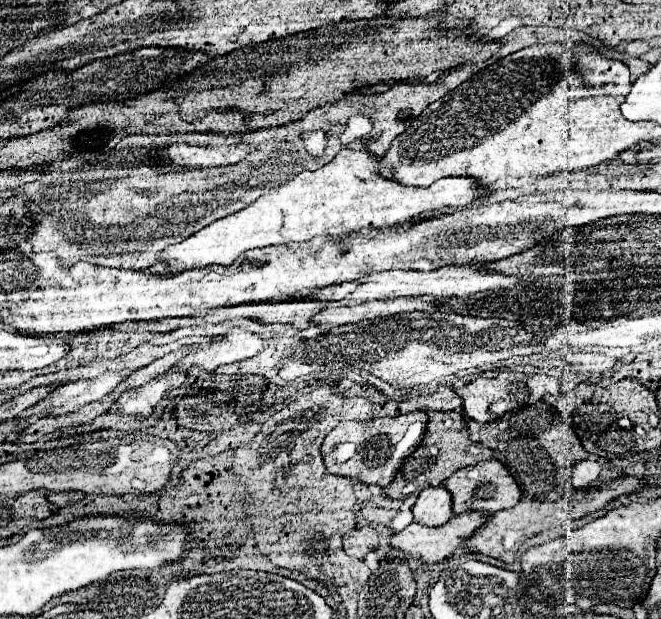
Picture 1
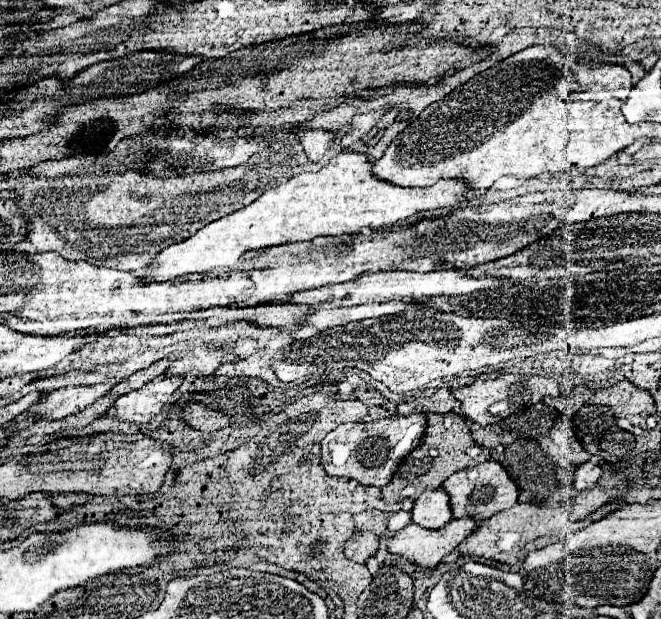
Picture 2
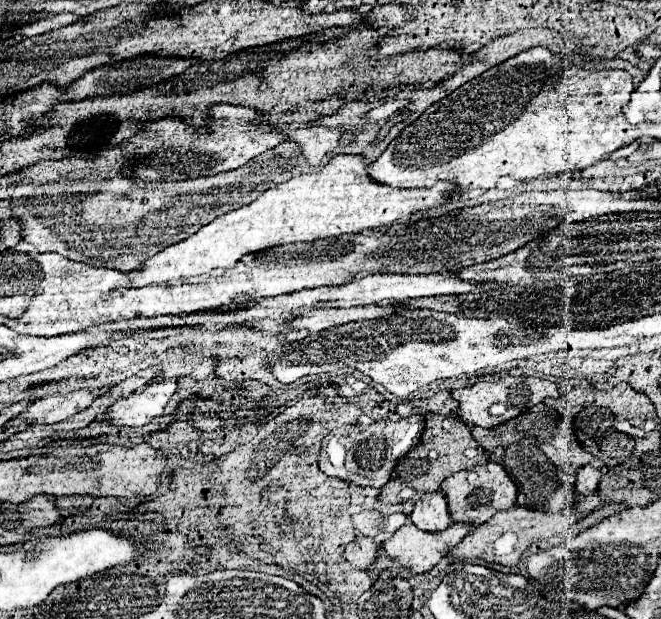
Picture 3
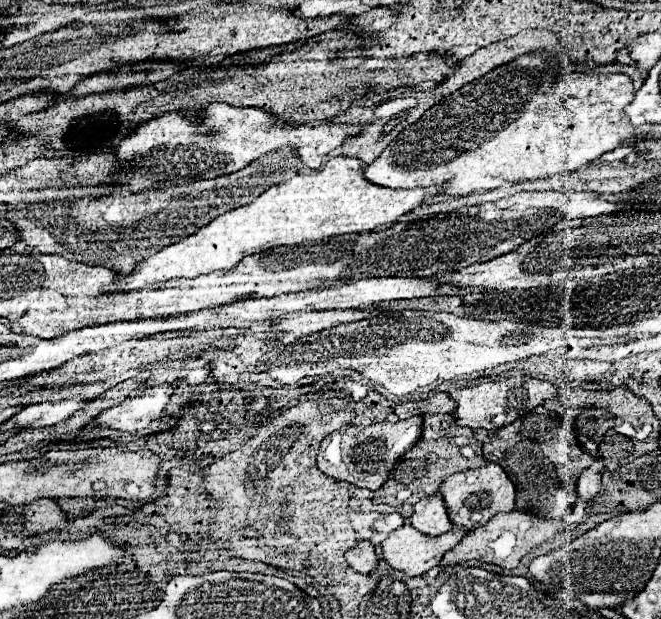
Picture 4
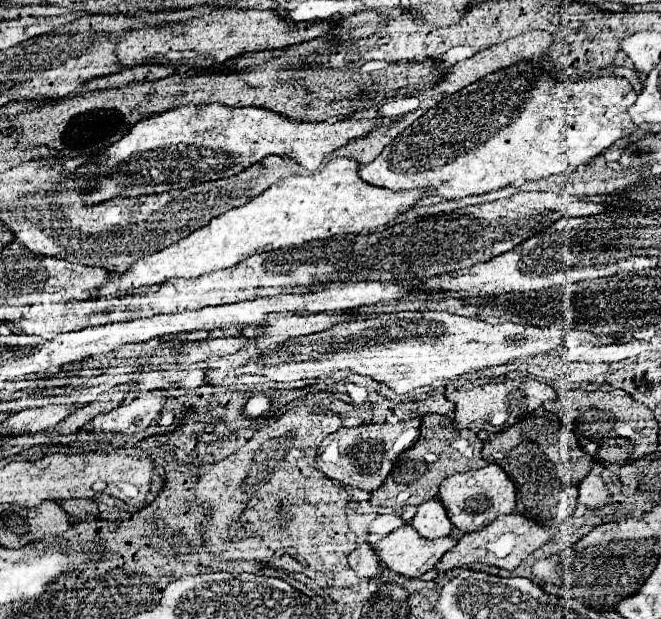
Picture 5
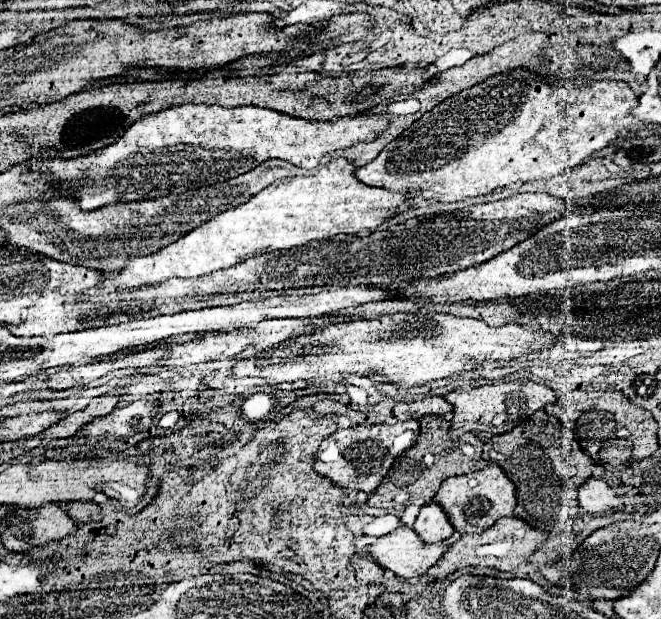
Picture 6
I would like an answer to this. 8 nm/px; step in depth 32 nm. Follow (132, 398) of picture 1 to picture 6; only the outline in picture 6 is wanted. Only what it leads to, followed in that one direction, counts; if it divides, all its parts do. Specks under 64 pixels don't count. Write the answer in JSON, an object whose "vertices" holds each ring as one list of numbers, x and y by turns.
{"vertices":[[156,396,140,398,128,406,114,408,110,414,92,420,84,428,80,428,76,436,94,436,94,438,98,436,110,436,110,438,134,436,136,432,144,432,150,428,150,422,154,420,156,416,154,412,158,406,160,404]]}

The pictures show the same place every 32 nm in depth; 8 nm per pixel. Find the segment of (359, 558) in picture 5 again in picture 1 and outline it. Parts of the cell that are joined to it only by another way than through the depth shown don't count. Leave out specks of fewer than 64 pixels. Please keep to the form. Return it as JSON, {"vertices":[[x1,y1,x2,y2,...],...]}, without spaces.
{"vertices":[[372,526,352,528,354,538,344,538,344,550,352,558,364,558,372,548,378,546,378,532]]}

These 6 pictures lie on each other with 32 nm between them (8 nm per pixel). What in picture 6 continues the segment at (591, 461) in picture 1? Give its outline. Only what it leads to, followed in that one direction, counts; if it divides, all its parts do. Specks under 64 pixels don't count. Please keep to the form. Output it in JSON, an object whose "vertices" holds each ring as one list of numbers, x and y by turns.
{"vertices":[[590,476,580,486,580,506,588,514,602,514,606,510,620,510,622,502,616,498,616,494,602,478]]}

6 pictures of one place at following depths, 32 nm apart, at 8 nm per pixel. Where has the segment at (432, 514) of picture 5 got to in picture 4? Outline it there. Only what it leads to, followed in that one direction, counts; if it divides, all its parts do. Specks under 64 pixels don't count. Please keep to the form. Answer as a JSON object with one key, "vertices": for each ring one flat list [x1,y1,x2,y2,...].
{"vertices":[[432,494,432,496,422,498,414,506,414,514,412,514,410,522,420,532,430,534,430,536,438,536,440,532,448,532,448,528,452,528,452,522,446,512,446,504,440,494]]}

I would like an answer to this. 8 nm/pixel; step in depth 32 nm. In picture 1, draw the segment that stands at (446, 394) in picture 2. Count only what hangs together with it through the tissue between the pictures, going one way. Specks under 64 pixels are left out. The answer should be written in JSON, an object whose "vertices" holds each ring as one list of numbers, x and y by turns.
{"vertices":[[442,386,430,396,414,396,410,400,402,400,398,410,402,414,408,414,416,410,456,410,458,406,462,406,460,396,452,388]]}

